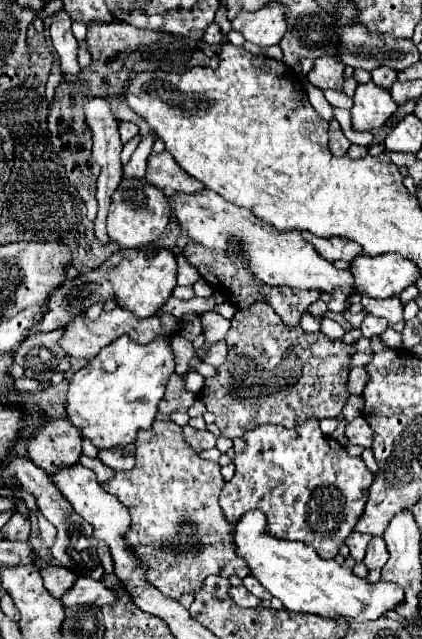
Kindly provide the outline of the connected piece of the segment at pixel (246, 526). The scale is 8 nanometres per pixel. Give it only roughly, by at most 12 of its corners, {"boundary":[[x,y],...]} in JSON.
{"boundary":[[264,532],[234,544],[286,610],[356,622],[404,602],[398,584],[358,578],[312,546]]}

